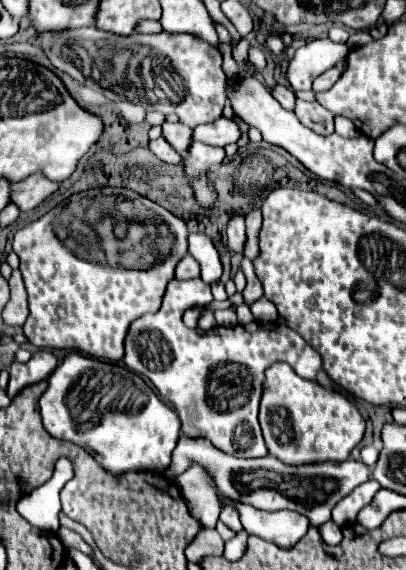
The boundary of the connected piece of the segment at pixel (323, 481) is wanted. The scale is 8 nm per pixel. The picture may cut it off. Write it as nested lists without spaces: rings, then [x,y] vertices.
[[[181,436],[179,444],[173,452],[173,462],[167,468],[169,476],[183,474],[189,466],[199,464],[213,480],[219,494],[251,504],[255,508],[267,510],[295,510],[305,514],[313,526],[321,526],[331,518],[331,510],[339,500],[351,494],[359,484],[367,482],[371,472],[367,464],[361,460],[345,460],[345,462],[327,462],[327,464],[305,464],[305,466],[287,466],[279,464],[273,456],[263,458],[235,458],[231,454],[215,448],[207,438],[189,438]]]

